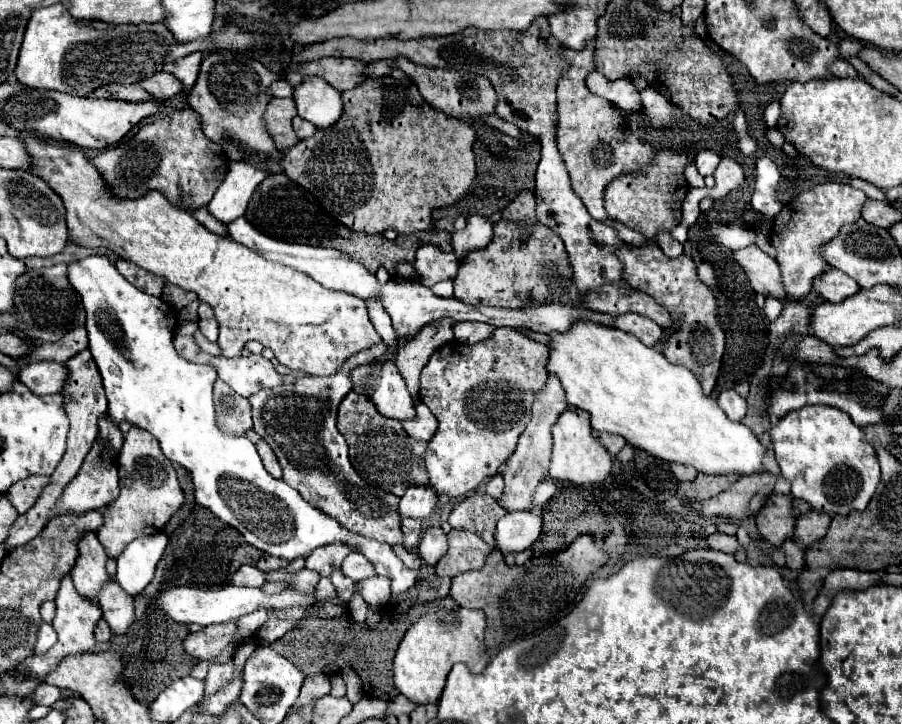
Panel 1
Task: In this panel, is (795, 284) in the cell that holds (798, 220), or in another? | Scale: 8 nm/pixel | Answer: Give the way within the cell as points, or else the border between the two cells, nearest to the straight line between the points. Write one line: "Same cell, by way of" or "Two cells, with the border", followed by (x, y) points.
Same cell, by way of (806, 273)

